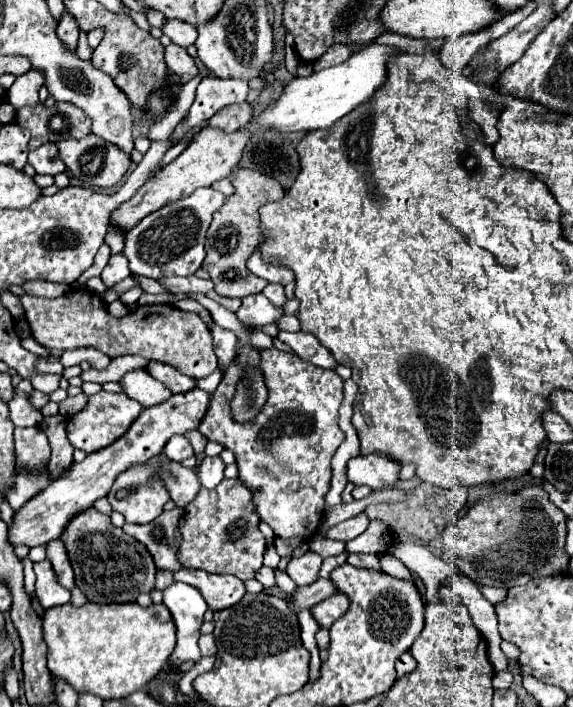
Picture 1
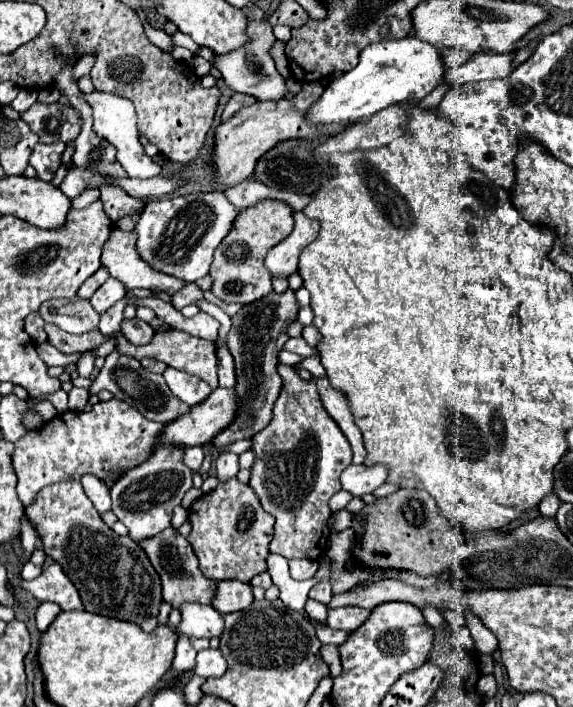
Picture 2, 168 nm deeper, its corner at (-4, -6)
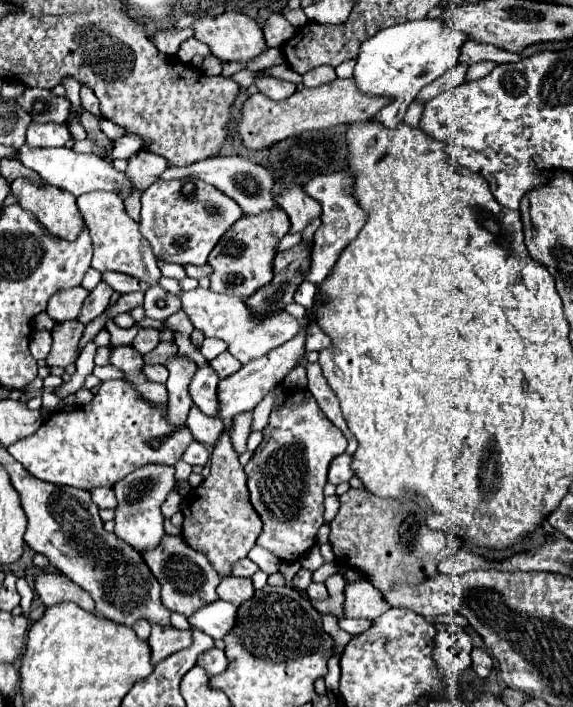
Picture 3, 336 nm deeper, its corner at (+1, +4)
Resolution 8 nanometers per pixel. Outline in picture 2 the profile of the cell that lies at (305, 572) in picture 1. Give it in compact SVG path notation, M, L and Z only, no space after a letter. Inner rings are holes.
M330 580L320 582L318 586L314 586L310 590L310 598L316 602L322 602L324 606L328 606L328 600L332 600L332 590L330 590Z

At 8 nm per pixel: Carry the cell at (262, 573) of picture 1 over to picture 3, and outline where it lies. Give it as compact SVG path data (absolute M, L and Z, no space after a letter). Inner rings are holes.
M243 558L243 560L239 560L239 562L235 564L235 570L231 572L231 576L247 576L247 578L251 578L257 570L259 570L259 566L257 566L253 560Z

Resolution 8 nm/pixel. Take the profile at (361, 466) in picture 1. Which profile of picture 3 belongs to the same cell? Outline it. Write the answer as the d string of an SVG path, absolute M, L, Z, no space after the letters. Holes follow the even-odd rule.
M341 454L337 456L331 466L329 466L329 482L331 484L341 484L341 482L349 482L355 476L353 468L351 468L351 456L349 454Z

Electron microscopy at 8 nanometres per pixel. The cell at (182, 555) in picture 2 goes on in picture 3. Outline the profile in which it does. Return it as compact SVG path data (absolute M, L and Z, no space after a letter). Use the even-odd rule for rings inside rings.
M165 534L161 538L161 542L153 548L153 550L145 550L143 552L143 558L147 562L147 566L151 568L151 572L155 574L155 578L159 580L161 584L161 600L163 600L163 606L167 610L173 610L173 612L181 612L185 616L193 614L197 610L197 606L203 606L207 602L215 602L217 600L217 592L215 588L219 586L221 578L219 574L213 570L213 566L203 560L203 554L195 552L179 534L177 536L169 536ZM163 554L181 554L187 558L187 566L181 566L179 570L167 570L163 564L161 564L161 556Z

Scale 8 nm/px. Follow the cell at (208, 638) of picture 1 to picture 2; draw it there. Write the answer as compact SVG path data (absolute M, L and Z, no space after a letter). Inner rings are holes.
M212 648L202 650L202 652L198 652L196 660L198 660L198 664L194 668L196 676L202 676L202 678L220 678L226 672L226 660L224 660L220 650L212 650Z

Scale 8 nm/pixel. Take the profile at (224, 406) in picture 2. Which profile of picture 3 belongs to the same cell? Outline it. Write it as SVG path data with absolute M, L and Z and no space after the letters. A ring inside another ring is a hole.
M305 330L303 334L299 334L301 338L291 338L291 342L285 342L283 346L271 350L269 354L265 354L263 358L257 358L257 360L251 360L247 362L245 366L241 366L241 370L237 370L235 374L219 380L219 386L217 386L217 404L219 404L219 410L213 418L219 418L223 422L231 422L233 416L241 414L241 412L249 412L253 410L261 400L263 396L277 384L281 382L287 372L297 366L299 358L305 354Z

